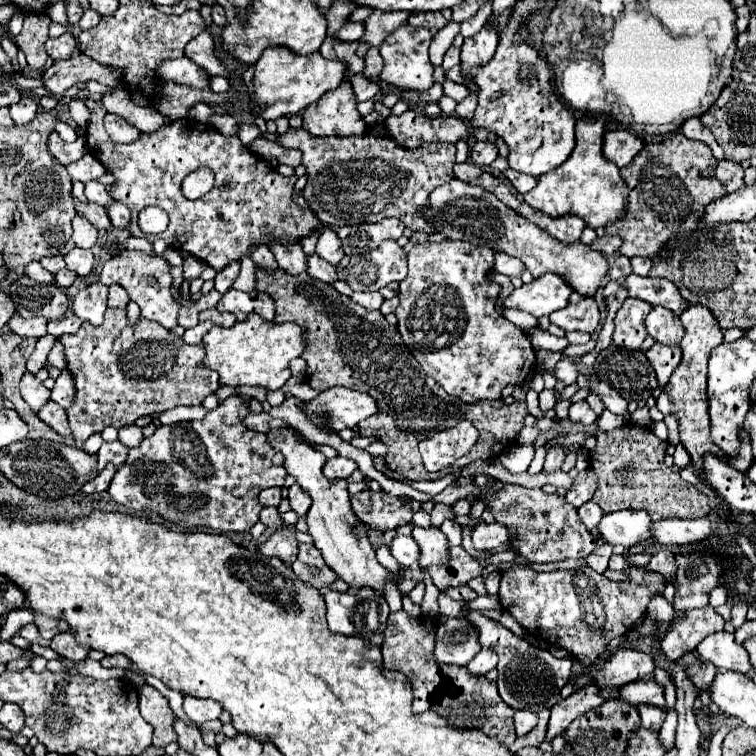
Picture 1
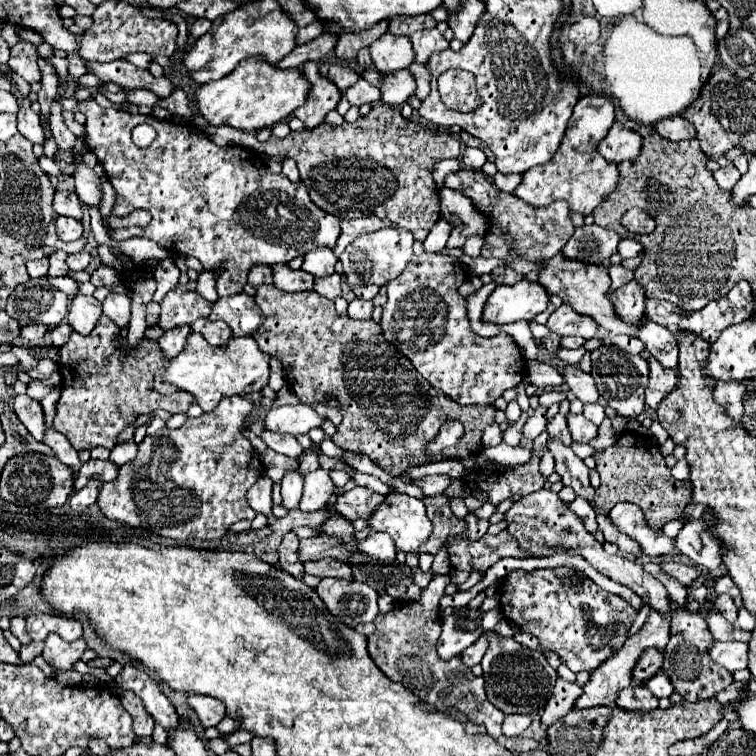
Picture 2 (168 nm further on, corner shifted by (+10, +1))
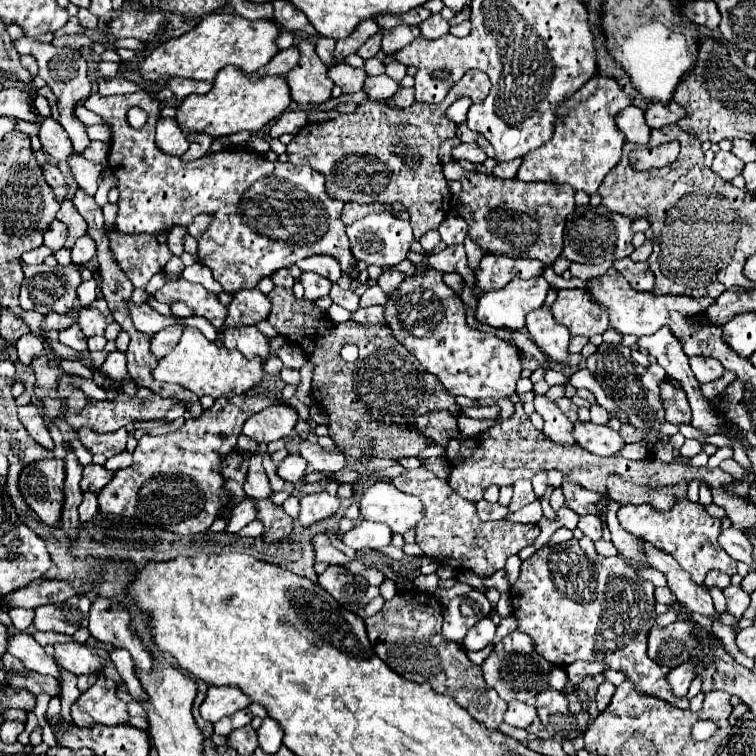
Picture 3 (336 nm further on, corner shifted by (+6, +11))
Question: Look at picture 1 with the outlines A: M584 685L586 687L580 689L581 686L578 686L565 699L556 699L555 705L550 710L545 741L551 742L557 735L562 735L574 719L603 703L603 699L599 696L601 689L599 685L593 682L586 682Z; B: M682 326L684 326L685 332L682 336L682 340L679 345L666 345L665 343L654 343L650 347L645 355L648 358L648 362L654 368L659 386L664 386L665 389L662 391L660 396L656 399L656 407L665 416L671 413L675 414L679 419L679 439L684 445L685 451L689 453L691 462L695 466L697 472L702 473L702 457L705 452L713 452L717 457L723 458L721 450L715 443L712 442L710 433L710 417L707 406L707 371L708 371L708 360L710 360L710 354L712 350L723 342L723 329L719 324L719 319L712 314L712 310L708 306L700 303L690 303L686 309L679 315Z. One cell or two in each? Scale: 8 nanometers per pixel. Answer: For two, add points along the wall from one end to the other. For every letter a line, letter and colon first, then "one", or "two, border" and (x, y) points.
A: one
B: two, border (679, 345), (681, 357), (665, 386)

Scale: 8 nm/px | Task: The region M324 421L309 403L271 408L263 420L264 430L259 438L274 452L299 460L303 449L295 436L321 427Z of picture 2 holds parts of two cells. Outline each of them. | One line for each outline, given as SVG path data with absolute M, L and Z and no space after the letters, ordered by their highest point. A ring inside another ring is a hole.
M300 402L294 405L284 405L271 408L263 420L263 429L271 433L291 434L298 436L306 434L310 429L321 427L326 421L314 411L309 403Z
M263 430L259 438L264 441L271 450L274 450L274 452L278 454L297 460L302 457L302 446L291 434L277 434L271 433L268 430Z

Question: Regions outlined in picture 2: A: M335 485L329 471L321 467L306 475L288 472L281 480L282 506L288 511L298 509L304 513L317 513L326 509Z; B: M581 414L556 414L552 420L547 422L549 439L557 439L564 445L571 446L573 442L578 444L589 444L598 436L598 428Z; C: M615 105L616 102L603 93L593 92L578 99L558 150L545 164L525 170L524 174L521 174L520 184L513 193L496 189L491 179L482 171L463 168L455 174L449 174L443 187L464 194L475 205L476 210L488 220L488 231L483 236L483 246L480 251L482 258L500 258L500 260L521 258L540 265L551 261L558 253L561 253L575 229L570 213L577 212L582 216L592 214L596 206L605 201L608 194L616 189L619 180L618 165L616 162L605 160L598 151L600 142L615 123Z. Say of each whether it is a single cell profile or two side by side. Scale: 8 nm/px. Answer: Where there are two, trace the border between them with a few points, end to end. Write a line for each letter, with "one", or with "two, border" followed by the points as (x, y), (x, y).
A: two, border (303, 476), (302, 492), (297, 503), (298, 508)
B: two, border (567, 415), (566, 420), (572, 442)
C: two, border (512, 193), (532, 205), (538, 206), (547, 205), (556, 199), (562, 199), (571, 211)

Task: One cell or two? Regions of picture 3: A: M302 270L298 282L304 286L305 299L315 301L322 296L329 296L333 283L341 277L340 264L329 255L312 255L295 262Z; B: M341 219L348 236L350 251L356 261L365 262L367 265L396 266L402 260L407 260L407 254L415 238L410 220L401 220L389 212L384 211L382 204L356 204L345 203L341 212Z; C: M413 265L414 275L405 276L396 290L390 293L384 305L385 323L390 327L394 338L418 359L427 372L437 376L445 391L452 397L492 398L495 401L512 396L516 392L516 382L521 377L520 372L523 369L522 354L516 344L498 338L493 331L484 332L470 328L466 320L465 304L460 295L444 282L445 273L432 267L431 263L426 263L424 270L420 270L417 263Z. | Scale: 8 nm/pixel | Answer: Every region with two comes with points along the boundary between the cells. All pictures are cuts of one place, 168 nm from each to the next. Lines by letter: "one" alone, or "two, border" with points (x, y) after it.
A: two, border (302, 271), (313, 271), (333, 282)
B: two, border (383, 211), (368, 213), (350, 224)
C: one

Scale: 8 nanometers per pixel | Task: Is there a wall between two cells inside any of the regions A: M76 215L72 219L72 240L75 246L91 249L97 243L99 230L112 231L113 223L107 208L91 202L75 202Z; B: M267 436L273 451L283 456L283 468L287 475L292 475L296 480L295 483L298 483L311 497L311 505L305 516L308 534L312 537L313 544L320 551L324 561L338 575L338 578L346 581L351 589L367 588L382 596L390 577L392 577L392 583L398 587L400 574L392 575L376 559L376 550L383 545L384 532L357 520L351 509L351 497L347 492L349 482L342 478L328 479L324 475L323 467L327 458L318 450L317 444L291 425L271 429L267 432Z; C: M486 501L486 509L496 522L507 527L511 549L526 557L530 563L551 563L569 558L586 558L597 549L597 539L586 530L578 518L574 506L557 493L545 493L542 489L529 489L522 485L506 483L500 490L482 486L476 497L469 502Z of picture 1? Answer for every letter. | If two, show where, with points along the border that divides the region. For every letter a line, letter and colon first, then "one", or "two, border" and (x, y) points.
A: two, border (76, 214), (82, 214), (98, 230)
B: two, border (357, 520), (351, 527), (351, 531), (354, 534), (361, 533), (375, 550)
C: one

